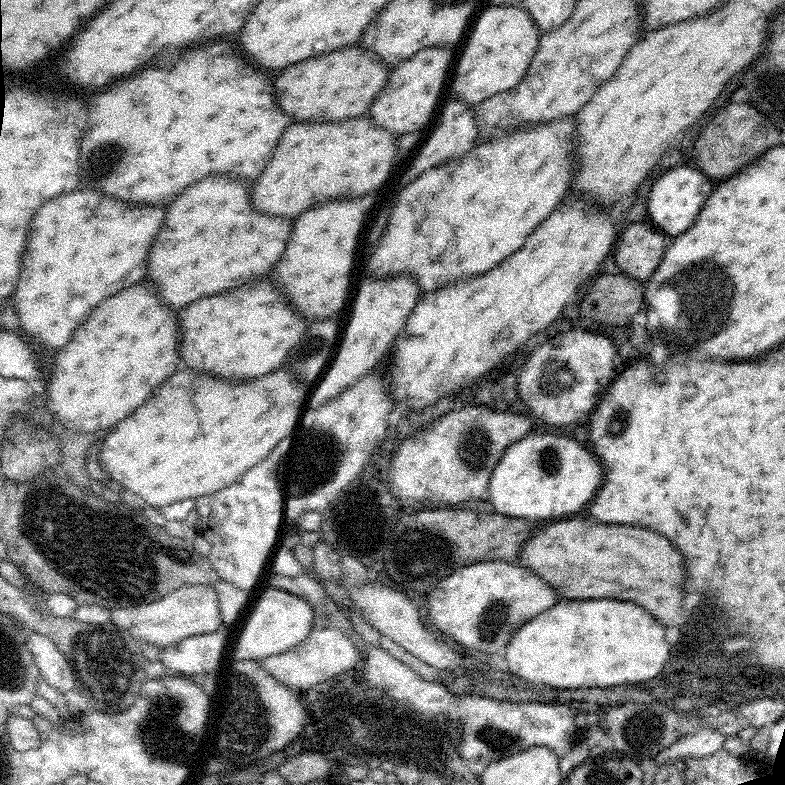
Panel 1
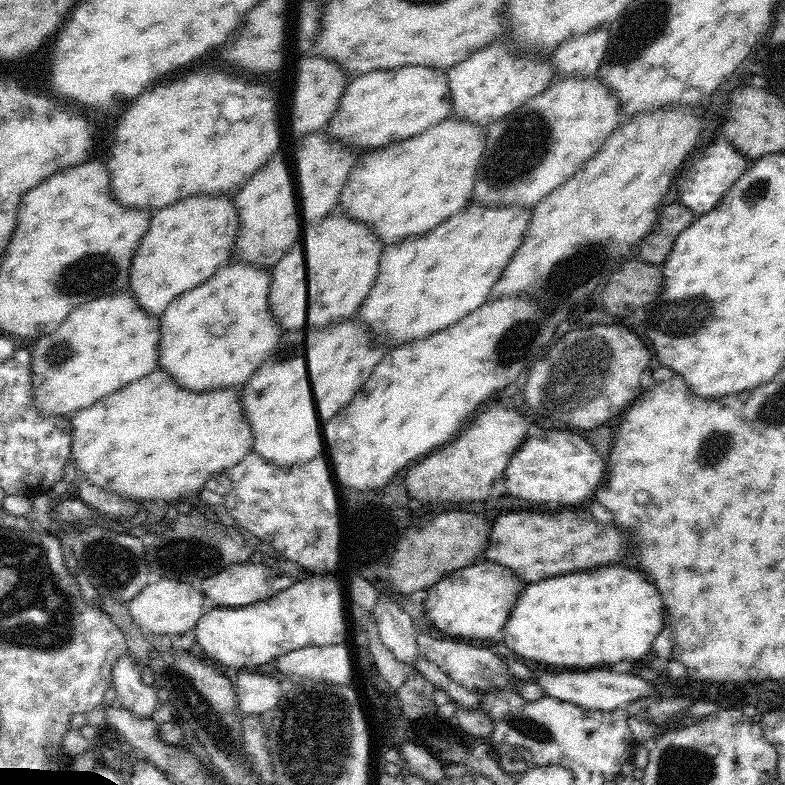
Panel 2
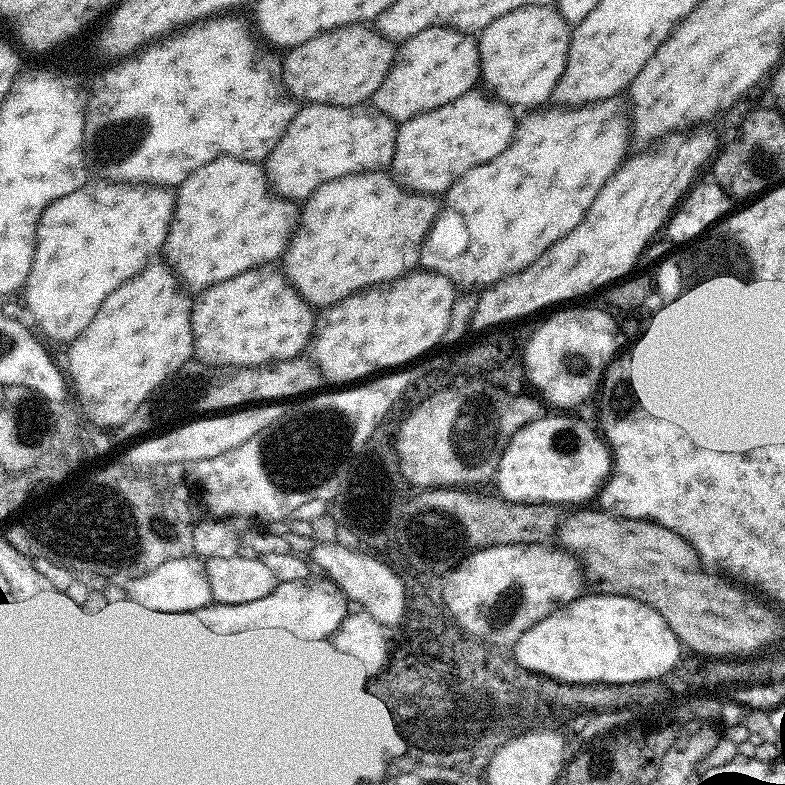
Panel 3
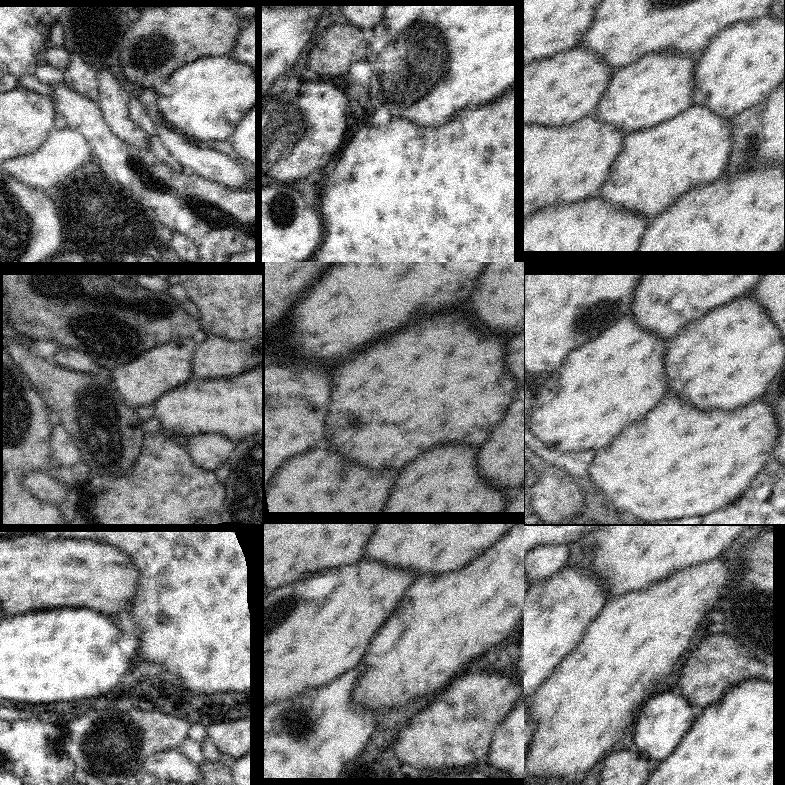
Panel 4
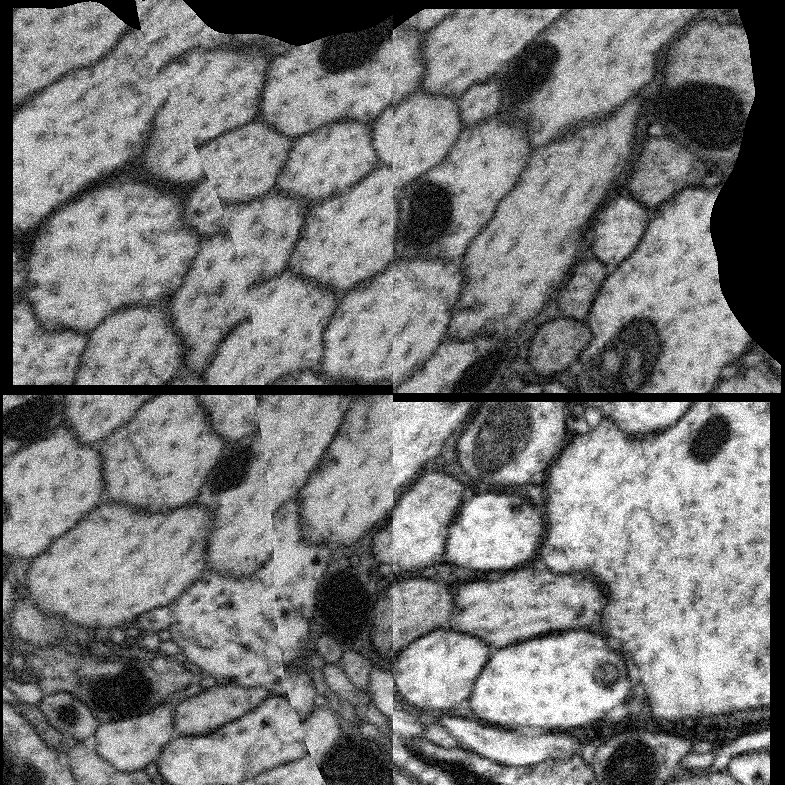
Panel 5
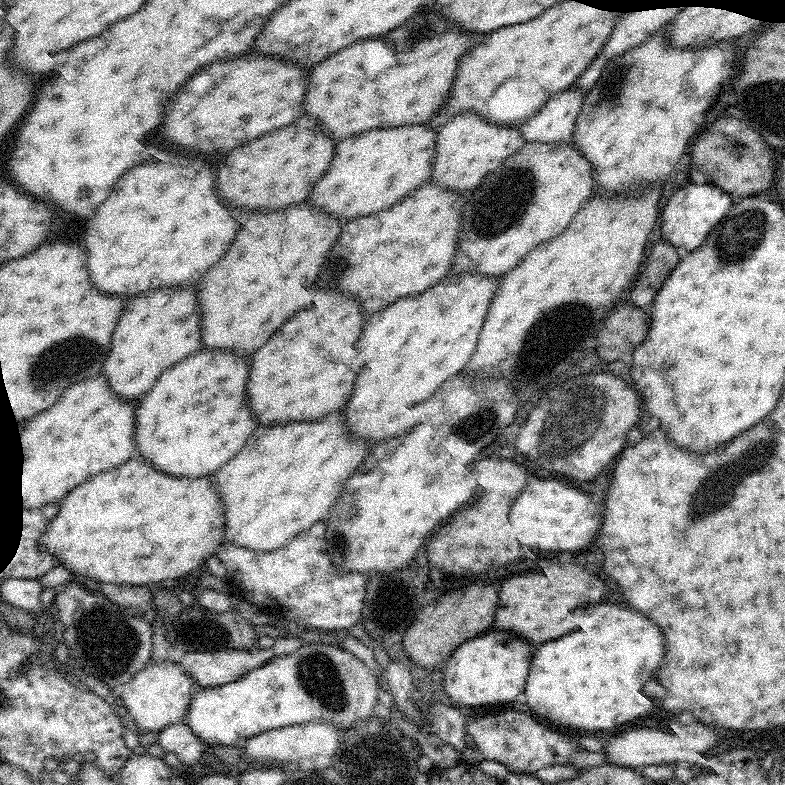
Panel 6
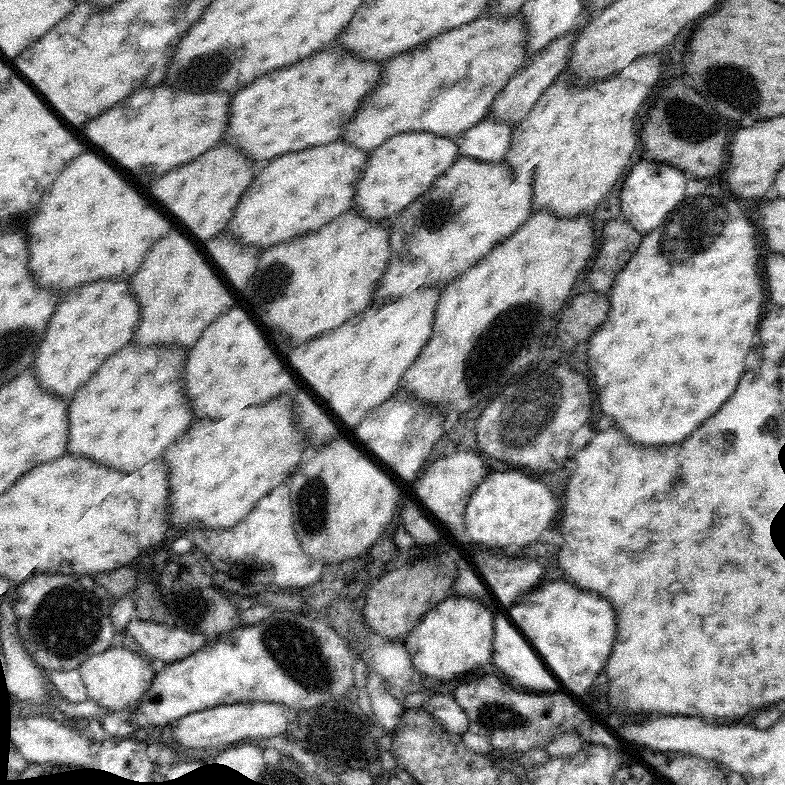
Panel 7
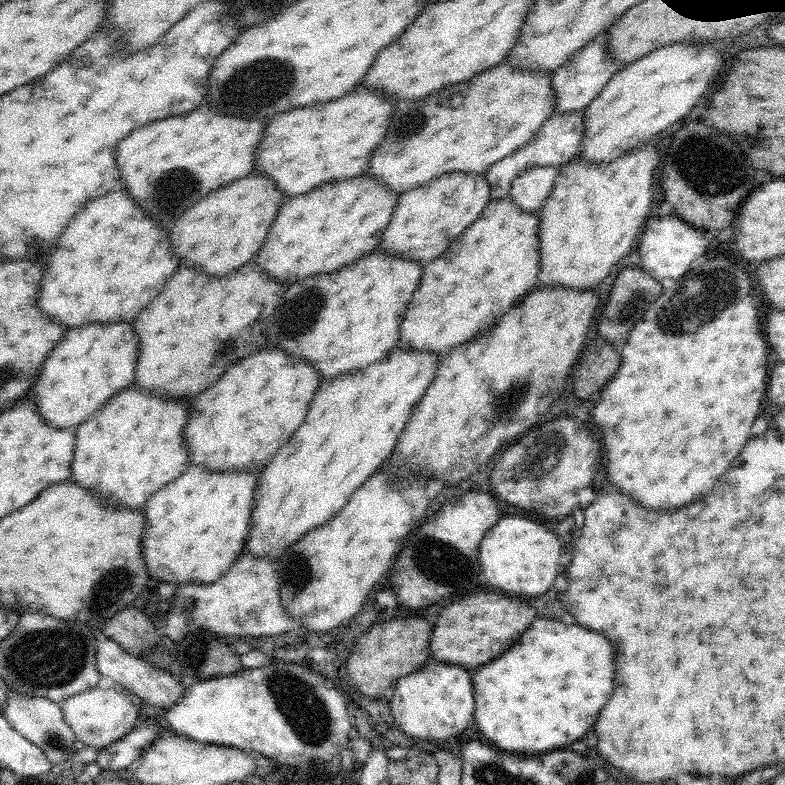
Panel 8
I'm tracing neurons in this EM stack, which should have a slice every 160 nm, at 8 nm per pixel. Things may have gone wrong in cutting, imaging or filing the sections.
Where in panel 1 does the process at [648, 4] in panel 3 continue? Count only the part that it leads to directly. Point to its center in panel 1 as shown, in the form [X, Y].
[571, 61]

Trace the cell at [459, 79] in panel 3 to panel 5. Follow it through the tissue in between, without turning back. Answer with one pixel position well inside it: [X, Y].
[323, 165]

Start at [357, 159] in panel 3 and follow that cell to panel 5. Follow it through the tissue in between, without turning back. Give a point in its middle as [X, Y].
[234, 277]

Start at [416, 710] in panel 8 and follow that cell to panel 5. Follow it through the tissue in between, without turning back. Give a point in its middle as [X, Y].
[439, 671]

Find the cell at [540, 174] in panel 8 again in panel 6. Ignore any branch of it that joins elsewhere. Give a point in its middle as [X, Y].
[556, 122]

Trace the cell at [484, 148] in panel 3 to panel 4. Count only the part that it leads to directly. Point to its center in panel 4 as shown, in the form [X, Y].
[655, 166]

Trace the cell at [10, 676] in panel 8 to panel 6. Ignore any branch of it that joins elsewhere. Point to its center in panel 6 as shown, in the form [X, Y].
[105, 642]

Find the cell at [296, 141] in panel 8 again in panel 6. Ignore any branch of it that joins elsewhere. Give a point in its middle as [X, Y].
[429, 52]

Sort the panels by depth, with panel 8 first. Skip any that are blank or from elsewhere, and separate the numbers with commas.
8, 7, 6, 2, 5, 4, 1, 3

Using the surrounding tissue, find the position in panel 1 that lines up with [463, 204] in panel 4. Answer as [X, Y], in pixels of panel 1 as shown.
[729, 458]

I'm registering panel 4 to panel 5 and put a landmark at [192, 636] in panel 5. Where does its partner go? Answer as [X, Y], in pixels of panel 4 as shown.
[201, 295]

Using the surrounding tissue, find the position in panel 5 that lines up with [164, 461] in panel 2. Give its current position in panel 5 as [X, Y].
[103, 609]

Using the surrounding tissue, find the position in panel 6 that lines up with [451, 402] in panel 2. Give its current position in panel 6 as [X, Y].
[456, 447]

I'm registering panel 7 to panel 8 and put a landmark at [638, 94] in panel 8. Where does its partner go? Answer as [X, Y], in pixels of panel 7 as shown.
[583, 60]

